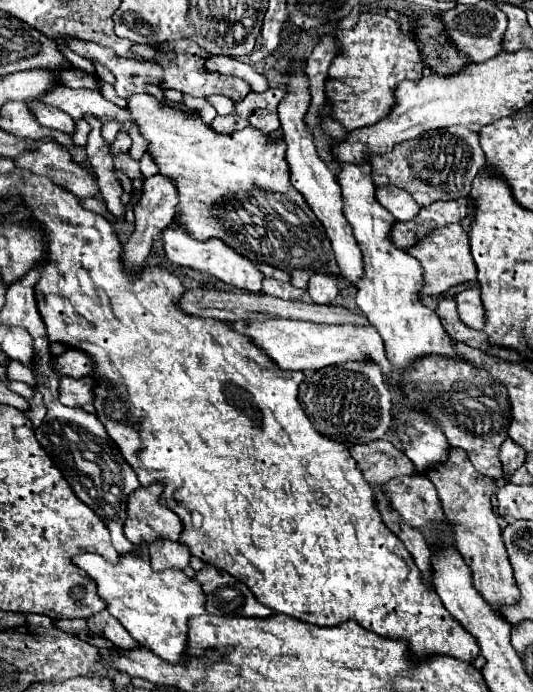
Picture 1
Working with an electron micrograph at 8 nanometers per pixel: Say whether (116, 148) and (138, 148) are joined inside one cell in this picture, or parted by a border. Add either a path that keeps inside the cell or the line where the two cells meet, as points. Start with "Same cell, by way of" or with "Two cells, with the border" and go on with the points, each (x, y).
Two cells, with the border (123, 132), (128, 134), (132, 139), (132, 145), (129, 150), (129, 154)

